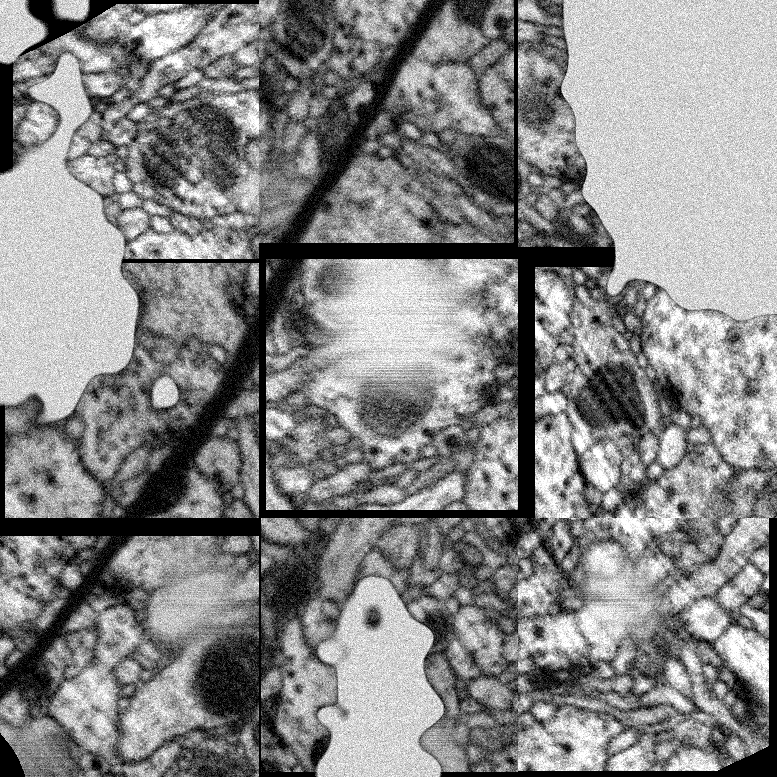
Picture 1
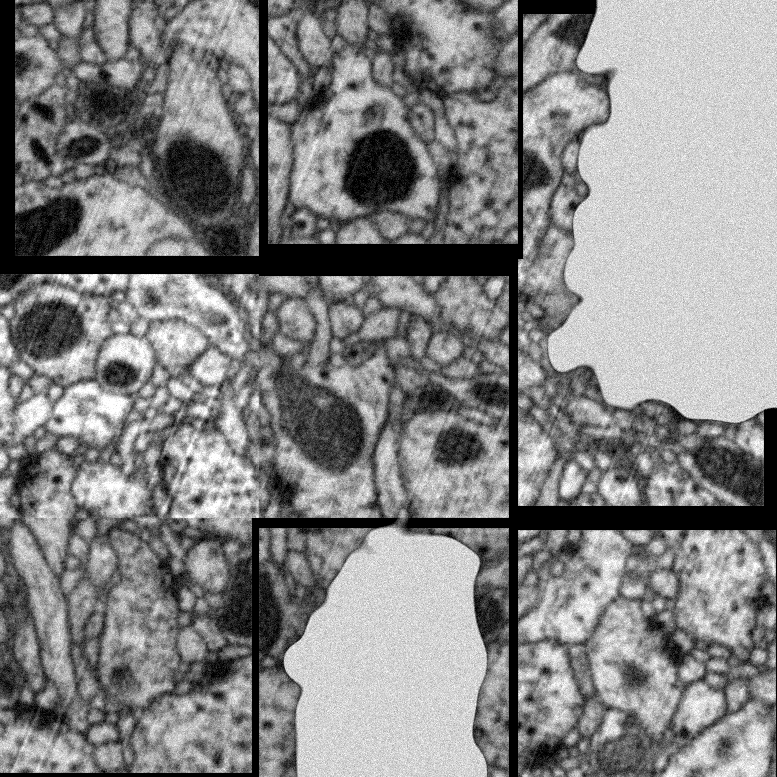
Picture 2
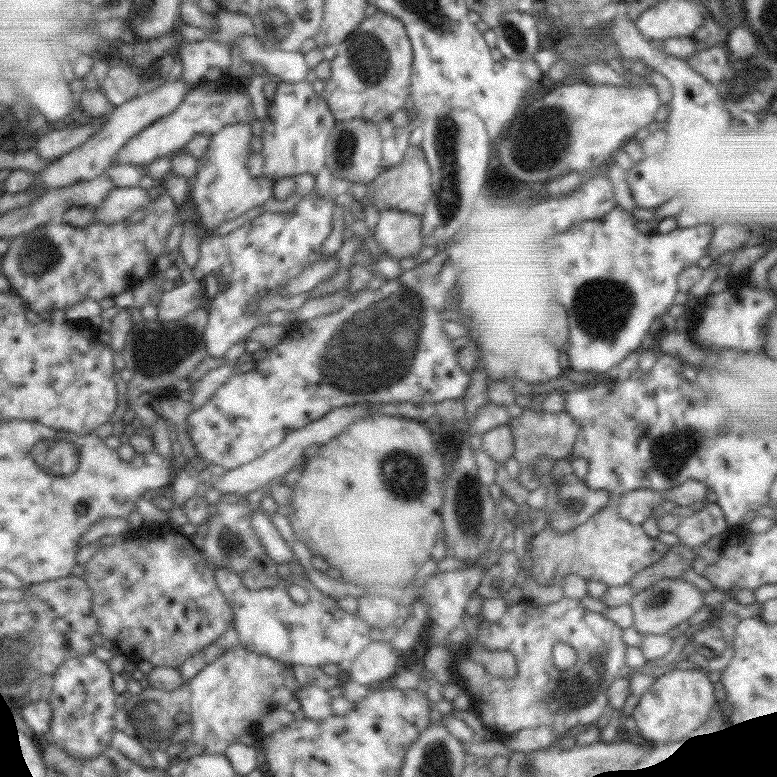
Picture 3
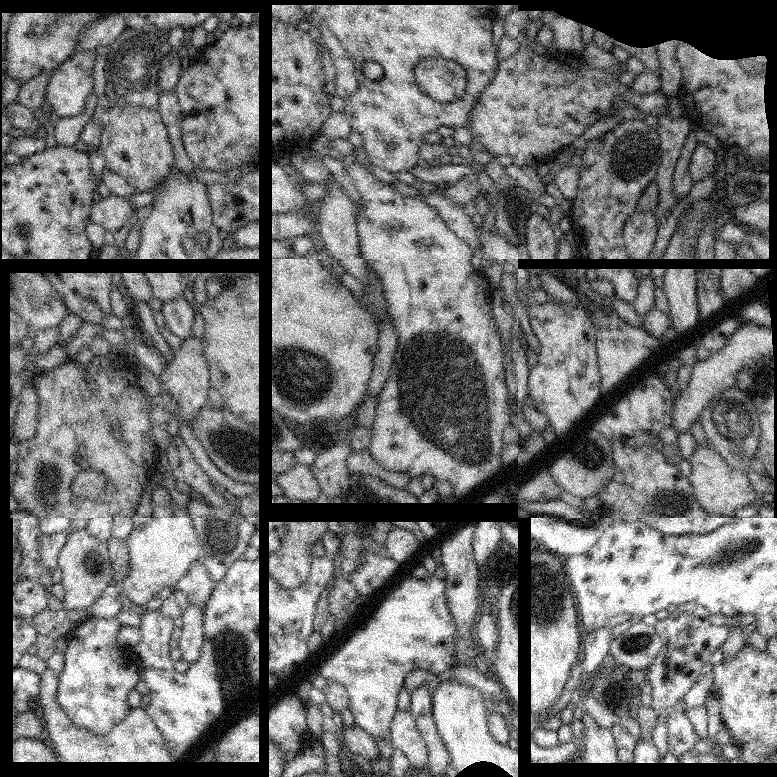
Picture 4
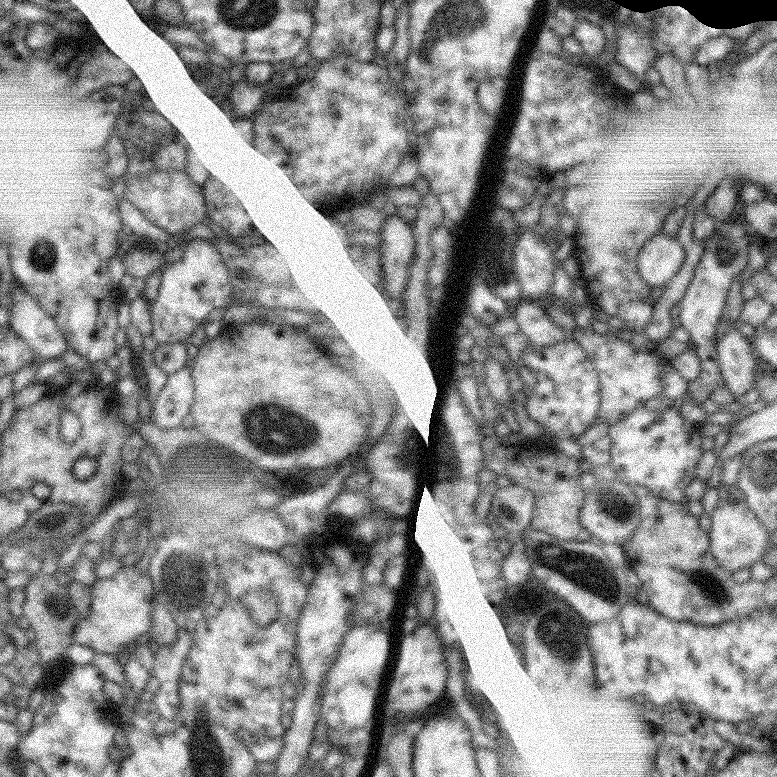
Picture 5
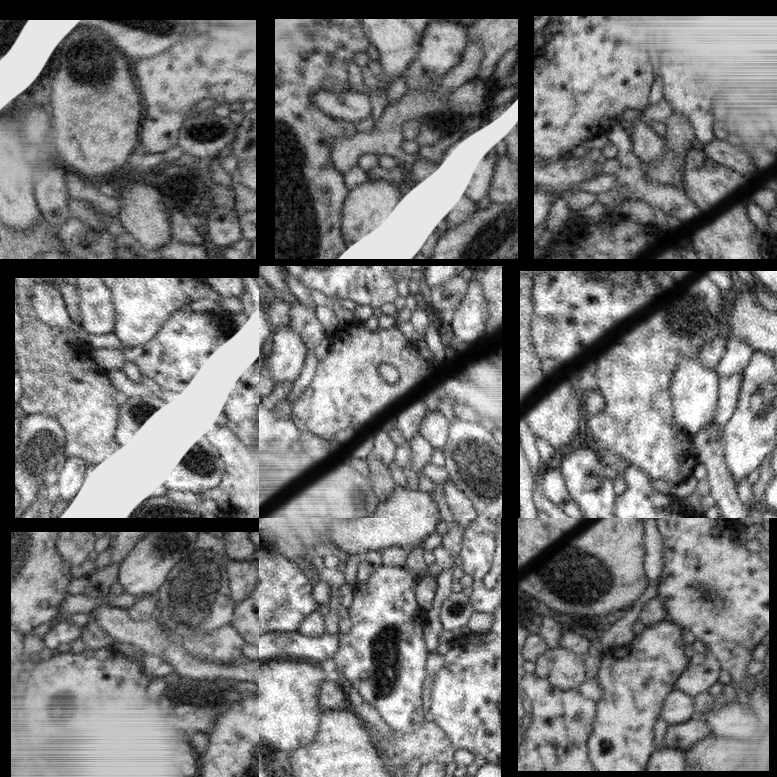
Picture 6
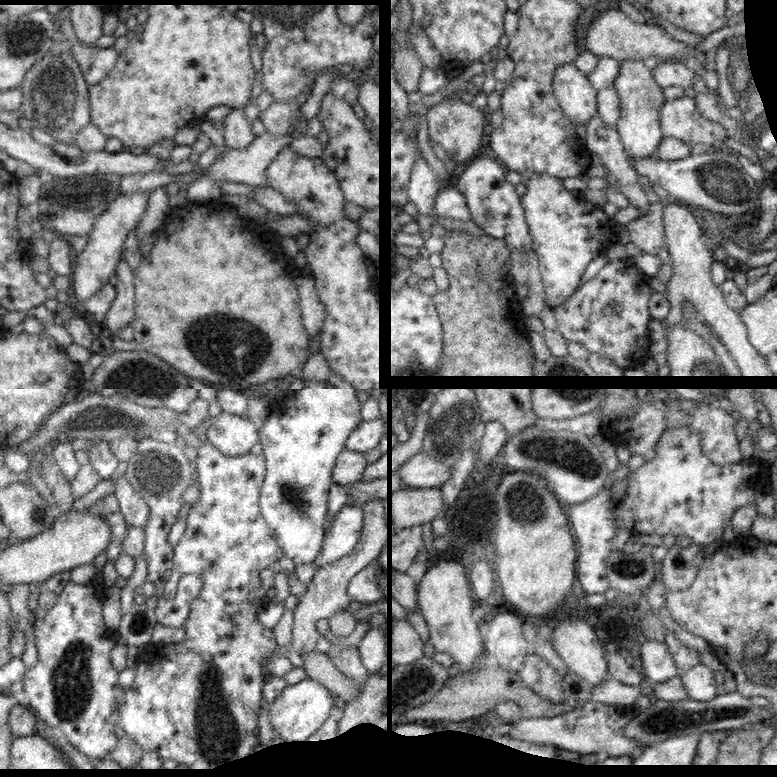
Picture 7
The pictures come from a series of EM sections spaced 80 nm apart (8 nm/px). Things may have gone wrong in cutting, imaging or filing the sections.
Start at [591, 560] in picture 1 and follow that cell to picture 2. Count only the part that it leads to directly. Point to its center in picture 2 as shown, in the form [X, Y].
[103, 561]

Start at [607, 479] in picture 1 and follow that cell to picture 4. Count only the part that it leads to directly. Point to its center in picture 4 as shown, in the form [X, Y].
[541, 244]

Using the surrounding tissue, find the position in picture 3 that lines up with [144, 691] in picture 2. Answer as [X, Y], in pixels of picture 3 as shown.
[28, 285]

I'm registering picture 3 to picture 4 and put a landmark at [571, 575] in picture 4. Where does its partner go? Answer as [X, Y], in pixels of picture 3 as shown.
[503, 119]

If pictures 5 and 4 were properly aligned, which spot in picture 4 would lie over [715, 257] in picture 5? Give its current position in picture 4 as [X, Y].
[687, 223]

